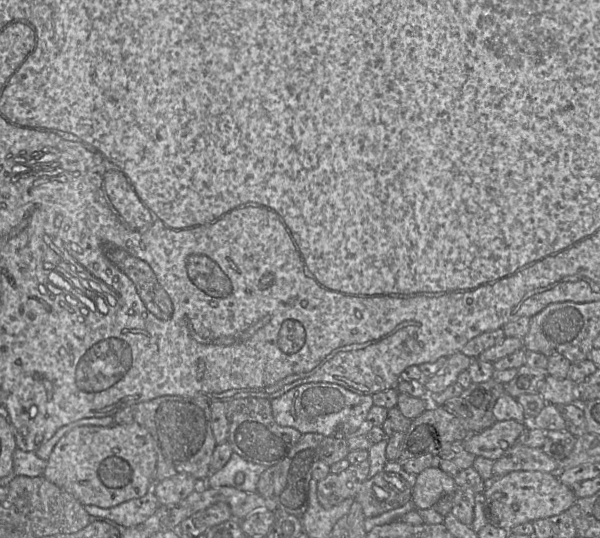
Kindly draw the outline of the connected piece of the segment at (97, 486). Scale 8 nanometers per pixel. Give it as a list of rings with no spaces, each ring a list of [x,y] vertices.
[[[136,422],[73,428],[53,448],[43,476],[83,505],[111,508],[147,494],[155,485],[158,454],[153,435]]]

